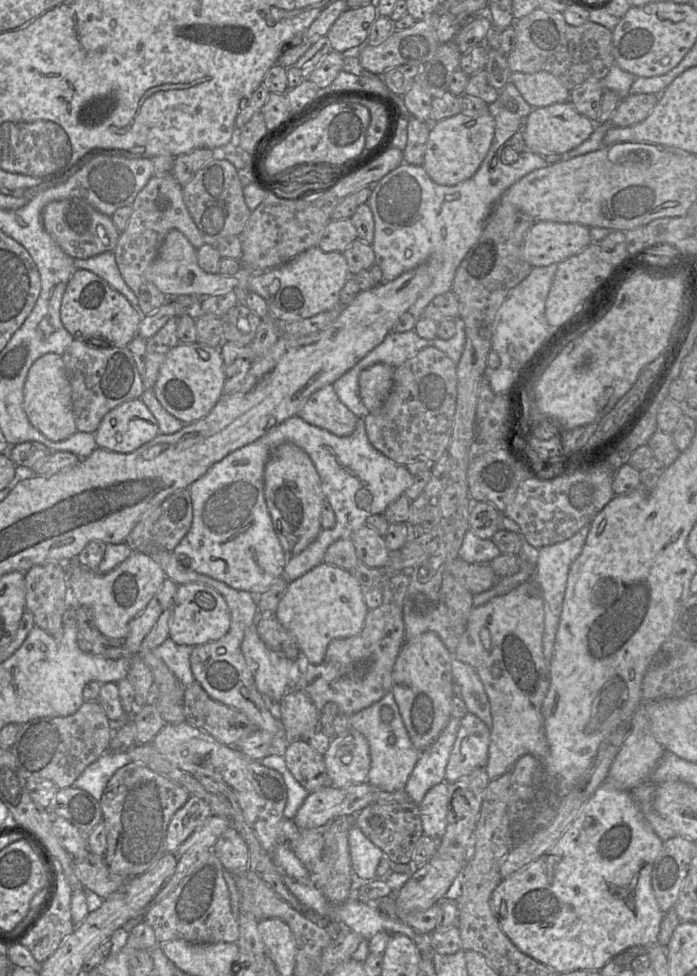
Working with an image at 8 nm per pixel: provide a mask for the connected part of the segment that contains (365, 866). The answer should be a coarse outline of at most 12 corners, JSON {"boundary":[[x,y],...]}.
{"boundary":[[355,824],[348,832],[353,874],[376,877],[384,853]]}

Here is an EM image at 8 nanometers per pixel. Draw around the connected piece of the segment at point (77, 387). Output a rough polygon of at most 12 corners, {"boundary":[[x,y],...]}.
{"boundary":[[128,347],[62,355],[77,430],[144,392]]}

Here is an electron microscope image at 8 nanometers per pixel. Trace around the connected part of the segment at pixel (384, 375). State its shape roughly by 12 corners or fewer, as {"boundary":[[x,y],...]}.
{"boundary":[[377,363],[360,373],[359,394],[377,413],[394,385],[394,369]]}

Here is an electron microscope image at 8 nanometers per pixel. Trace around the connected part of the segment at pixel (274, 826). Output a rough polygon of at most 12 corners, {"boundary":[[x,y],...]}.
{"boundary":[[186,721],[151,743],[197,779],[232,789],[271,855],[287,801],[279,772]]}

